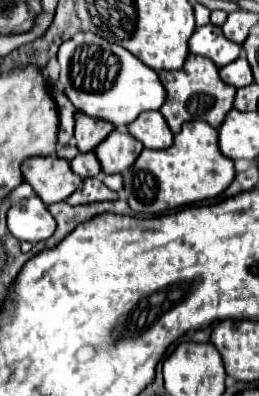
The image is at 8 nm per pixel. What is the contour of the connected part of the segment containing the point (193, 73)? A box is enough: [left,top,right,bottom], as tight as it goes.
[159,55,235,133]

